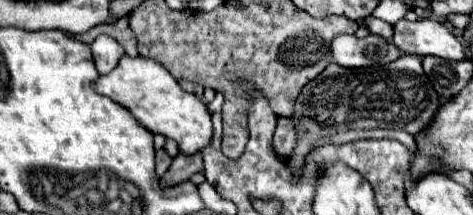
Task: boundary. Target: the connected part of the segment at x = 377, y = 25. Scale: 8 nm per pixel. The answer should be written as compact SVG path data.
M366 17L364 23L370 29L370 33L376 33L376 35L380 35L384 39L390 39L392 37L392 25L390 23L386 23L382 19L374 19L374 17Z

